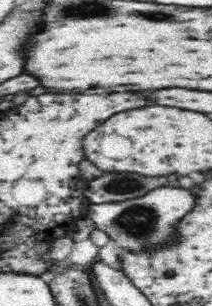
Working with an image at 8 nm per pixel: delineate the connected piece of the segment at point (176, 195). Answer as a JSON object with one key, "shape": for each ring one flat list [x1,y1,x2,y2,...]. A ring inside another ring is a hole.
{"shape":[[155,188,149,194,121,202,90,204,87,215,97,229,106,232,111,239,127,251,145,251,170,243,176,235,175,222,181,220,195,206,195,196,181,188]]}

